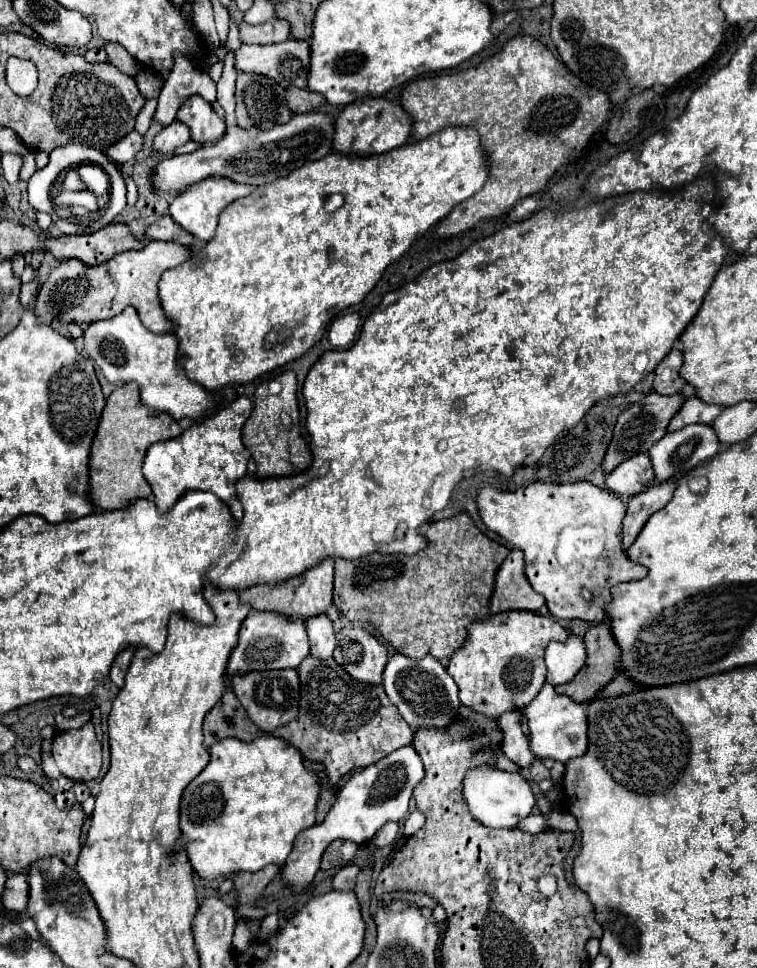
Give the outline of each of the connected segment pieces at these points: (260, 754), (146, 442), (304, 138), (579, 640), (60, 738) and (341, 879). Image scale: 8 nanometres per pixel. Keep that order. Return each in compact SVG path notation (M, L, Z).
M259 735L249 743L233 737L223 739L211 747L209 765L183 791L179 811L181 839L175 843L175 847L187 853L195 873L207 881L239 871L255 873L269 863L283 865L293 849L297 833L315 825L317 799L317 775L303 767L301 753L283 739L273 735Z
M135 381L117 387L105 405L97 435L93 439L91 455L91 481L89 497L99 509L129 507L135 499L151 499L153 491L141 473L147 449L157 441L175 439L183 433L179 423L163 411L147 409L139 397L139 385Z
M227 53L223 61L223 75L221 81L217 83L217 103L225 111L225 125L227 131L225 135L213 143L213 145L201 145L193 153L185 155L169 155L163 157L155 169L153 169L153 179L151 187L157 195L167 195L167 193L183 193L185 187L199 183L207 177L227 177L235 183L245 183L245 185L267 185L279 177L289 175L297 167L305 165L307 161L317 161L333 151L333 137L335 137L335 117L331 117L325 111L315 111L315 113L303 113L303 115L293 115L289 123L275 125L273 129L243 129L237 127L235 121L235 77L237 71L233 71L233 55Z
M569 633L565 641L551 641L545 651L547 683L561 685L571 681L585 663L585 641L581 635Z
M93 723L83 725L81 729L69 729L69 731L61 731L53 737L51 754L61 775L69 777L79 782L88 782L94 780L101 771L101 743L97 741L95 735L95 727Z
M345 865L333 877L333 887L335 889L351 889L351 891L355 891L355 879L357 879L357 875L359 875L359 867L357 865Z

